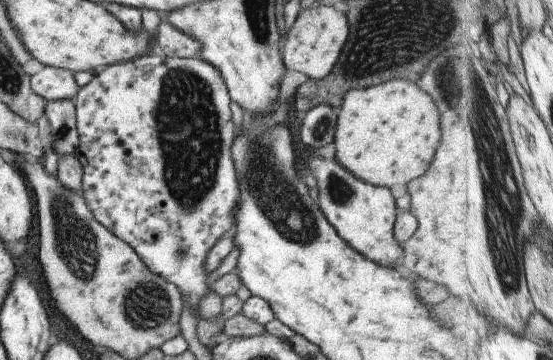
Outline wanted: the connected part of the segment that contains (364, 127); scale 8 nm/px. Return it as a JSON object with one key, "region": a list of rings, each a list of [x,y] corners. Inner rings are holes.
{"region":[[[406,80],[352,89],[342,101],[335,128],[336,160],[350,174],[374,186],[407,185],[422,176],[438,150],[440,114],[428,92]]]}

